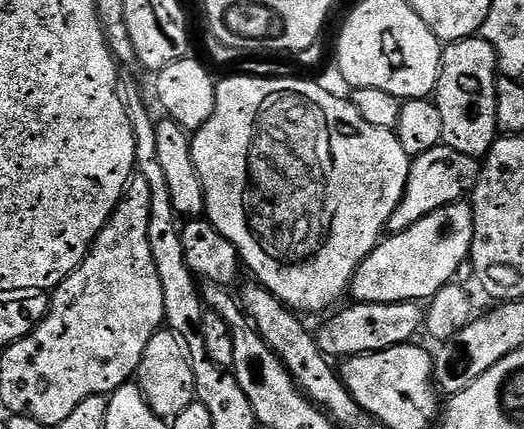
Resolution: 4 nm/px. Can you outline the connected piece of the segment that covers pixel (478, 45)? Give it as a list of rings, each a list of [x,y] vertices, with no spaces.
[[[482,35],[467,37],[464,41],[452,41],[443,49],[443,66],[439,69],[439,83],[433,94],[434,103],[441,111],[442,144],[453,147],[453,151],[461,151],[461,155],[469,155],[476,159],[486,158],[499,127],[495,86],[499,72],[499,54]]]

